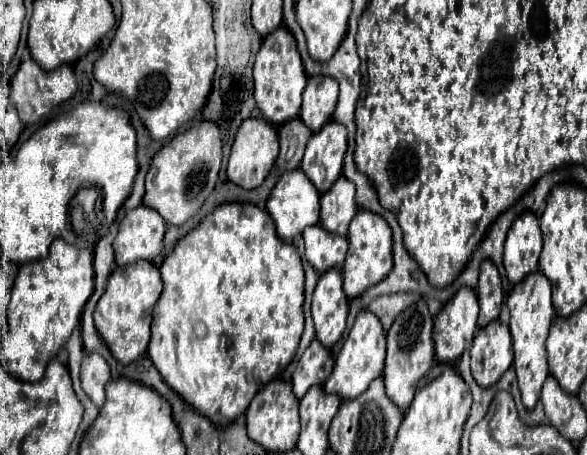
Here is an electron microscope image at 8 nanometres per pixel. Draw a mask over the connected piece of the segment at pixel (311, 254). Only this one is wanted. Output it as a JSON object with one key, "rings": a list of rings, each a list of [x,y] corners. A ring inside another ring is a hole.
{"rings":[[[319,224],[305,228],[305,256],[309,264],[319,272],[327,272],[329,268],[343,268],[345,254],[347,254],[347,238],[343,236],[329,236],[325,228]]]}

